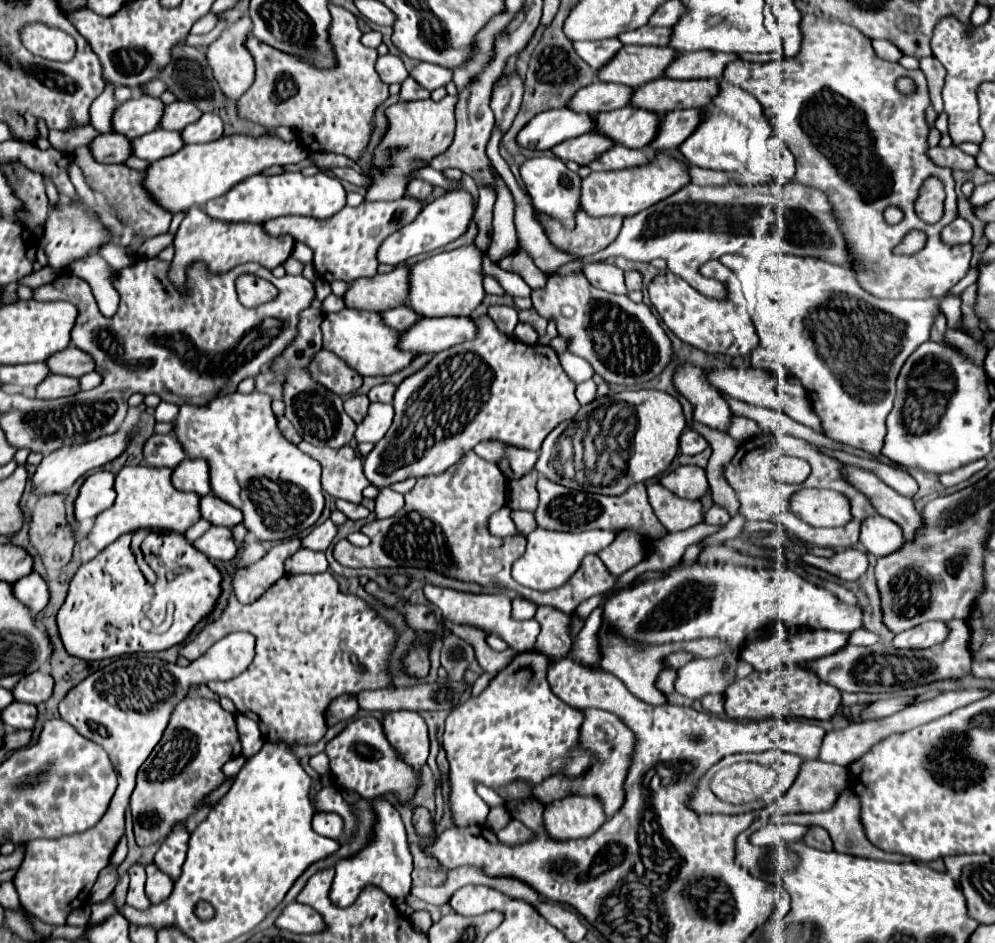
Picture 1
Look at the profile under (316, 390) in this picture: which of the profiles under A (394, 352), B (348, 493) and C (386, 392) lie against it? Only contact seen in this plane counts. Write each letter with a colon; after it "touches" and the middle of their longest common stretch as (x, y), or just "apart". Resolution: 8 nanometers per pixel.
A: touches (320, 330)
B: touches (323, 446)
C: apart

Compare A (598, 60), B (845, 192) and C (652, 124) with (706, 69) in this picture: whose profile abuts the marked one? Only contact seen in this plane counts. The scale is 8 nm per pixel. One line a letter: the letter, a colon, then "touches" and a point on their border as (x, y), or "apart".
A: apart
B: touches (727, 64)
C: apart

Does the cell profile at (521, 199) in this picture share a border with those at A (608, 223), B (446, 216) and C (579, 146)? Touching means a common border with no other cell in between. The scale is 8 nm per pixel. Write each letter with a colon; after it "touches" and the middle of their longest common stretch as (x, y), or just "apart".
A: touches (551, 242)
B: apart
C: apart

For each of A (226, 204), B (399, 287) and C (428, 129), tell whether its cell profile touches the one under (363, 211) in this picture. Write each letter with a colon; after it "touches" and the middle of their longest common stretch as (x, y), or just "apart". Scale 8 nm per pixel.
A: touches (305, 215)
B: touches (362, 277)
C: touches (384, 200)

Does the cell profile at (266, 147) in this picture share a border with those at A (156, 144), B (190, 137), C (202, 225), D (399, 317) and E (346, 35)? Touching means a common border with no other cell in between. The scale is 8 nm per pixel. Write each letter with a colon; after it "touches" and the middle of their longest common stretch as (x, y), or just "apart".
A: touches (168, 155)
B: touches (204, 142)
C: touches (192, 207)
D: apart
E: touches (302, 145)

